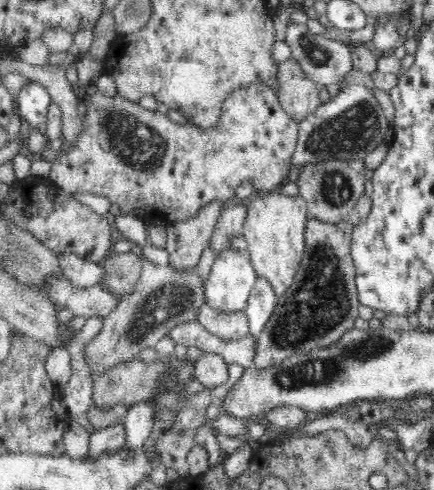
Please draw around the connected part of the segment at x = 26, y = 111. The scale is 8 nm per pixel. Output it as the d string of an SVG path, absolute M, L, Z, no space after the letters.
M30 81L21 89L16 102L19 106L19 118L29 122L29 127L33 130L37 128L45 134L48 107L52 103L47 89L37 82Z

